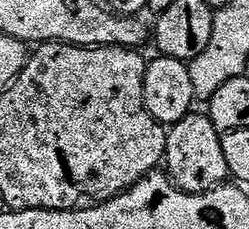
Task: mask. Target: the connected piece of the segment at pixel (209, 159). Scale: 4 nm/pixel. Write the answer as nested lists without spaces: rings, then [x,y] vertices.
[[[193,111],[167,130],[163,168],[176,188],[187,193],[205,193],[225,184],[230,174],[226,167],[226,155],[222,155],[222,134],[216,130],[207,112]]]

